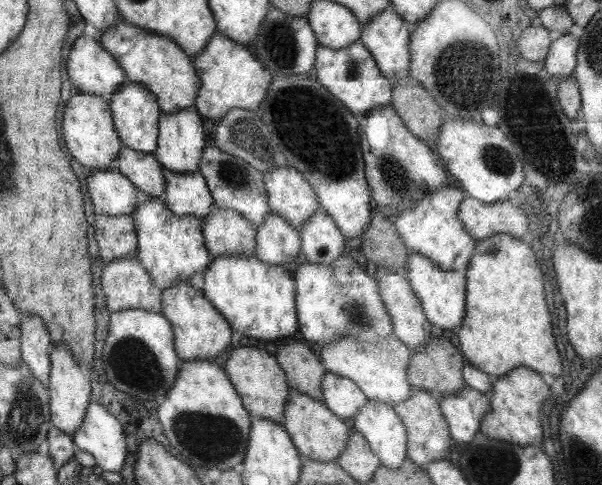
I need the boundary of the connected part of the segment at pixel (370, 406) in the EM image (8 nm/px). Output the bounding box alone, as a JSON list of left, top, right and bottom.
[350,400,408,469]

